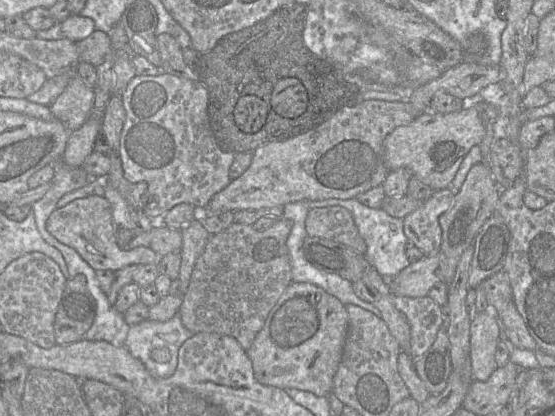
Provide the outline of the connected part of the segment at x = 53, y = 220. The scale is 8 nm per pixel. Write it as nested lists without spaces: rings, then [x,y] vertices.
[[[91,195],[71,201],[62,208],[55,209],[46,222],[47,231],[59,242],[78,252],[95,271],[113,272],[129,265],[158,263],[158,256],[148,247],[136,247],[131,250],[121,249],[115,238],[109,201],[104,196]]]

